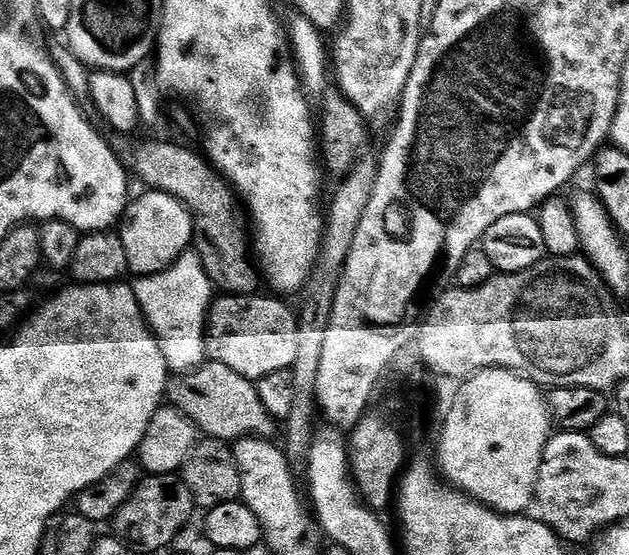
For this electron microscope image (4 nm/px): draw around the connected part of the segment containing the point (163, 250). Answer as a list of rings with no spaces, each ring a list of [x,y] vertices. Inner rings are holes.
[[[152,188],[146,191],[130,201],[125,214],[127,226],[120,233],[123,248],[129,252],[129,271],[136,277],[158,274],[168,269],[188,251],[186,248],[193,238],[193,228],[195,229],[194,215],[173,195]]]

